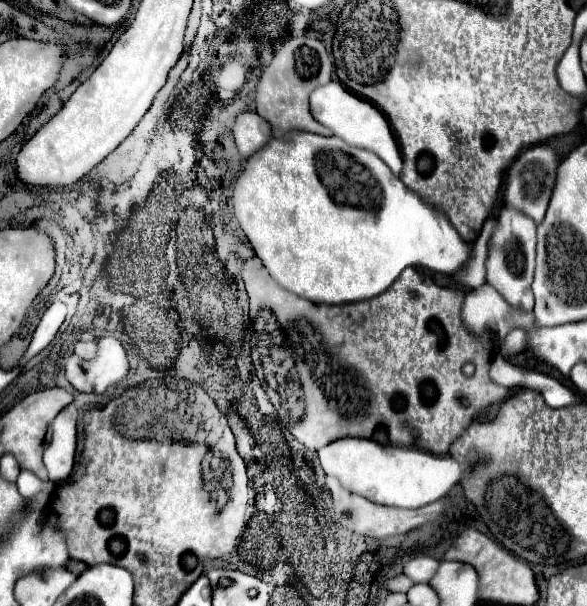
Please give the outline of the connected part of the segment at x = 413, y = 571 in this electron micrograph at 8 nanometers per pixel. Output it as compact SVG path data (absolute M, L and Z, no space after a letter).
M418 555L404 565L404 575L408 575L414 583L428 583L438 571L438 567L440 567L440 561L436 561L434 557Z

